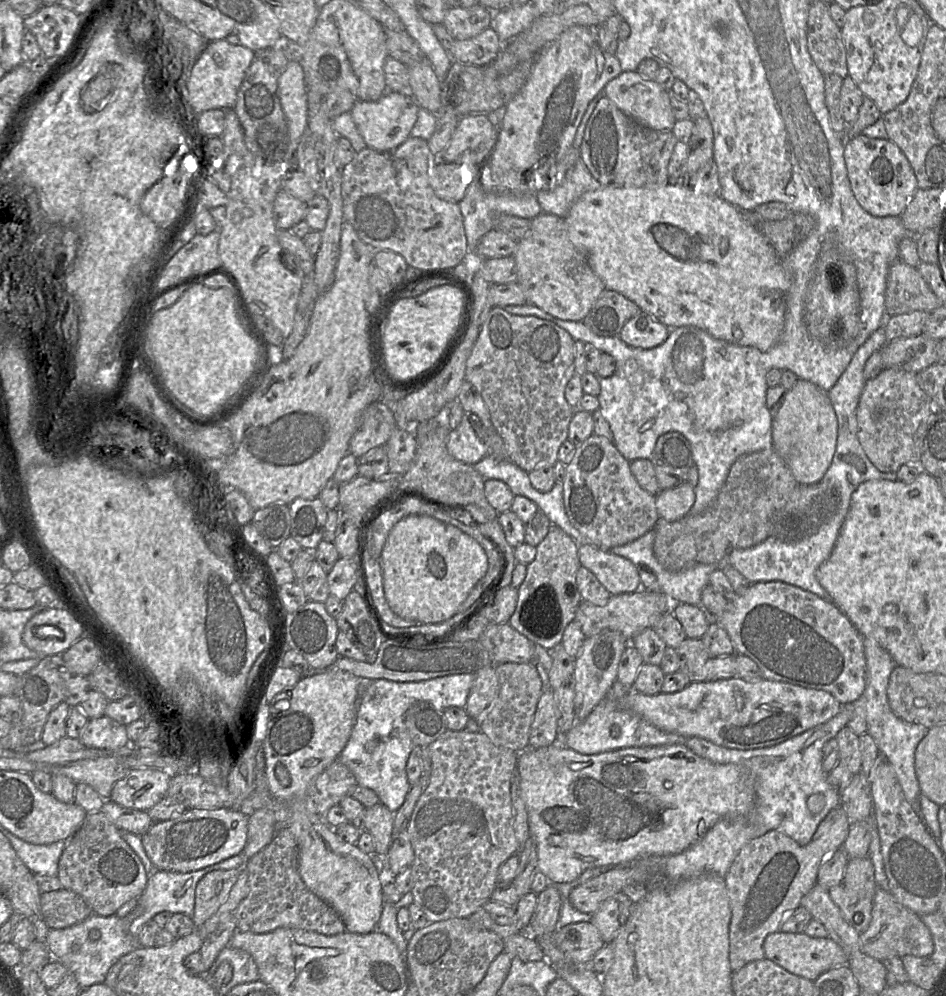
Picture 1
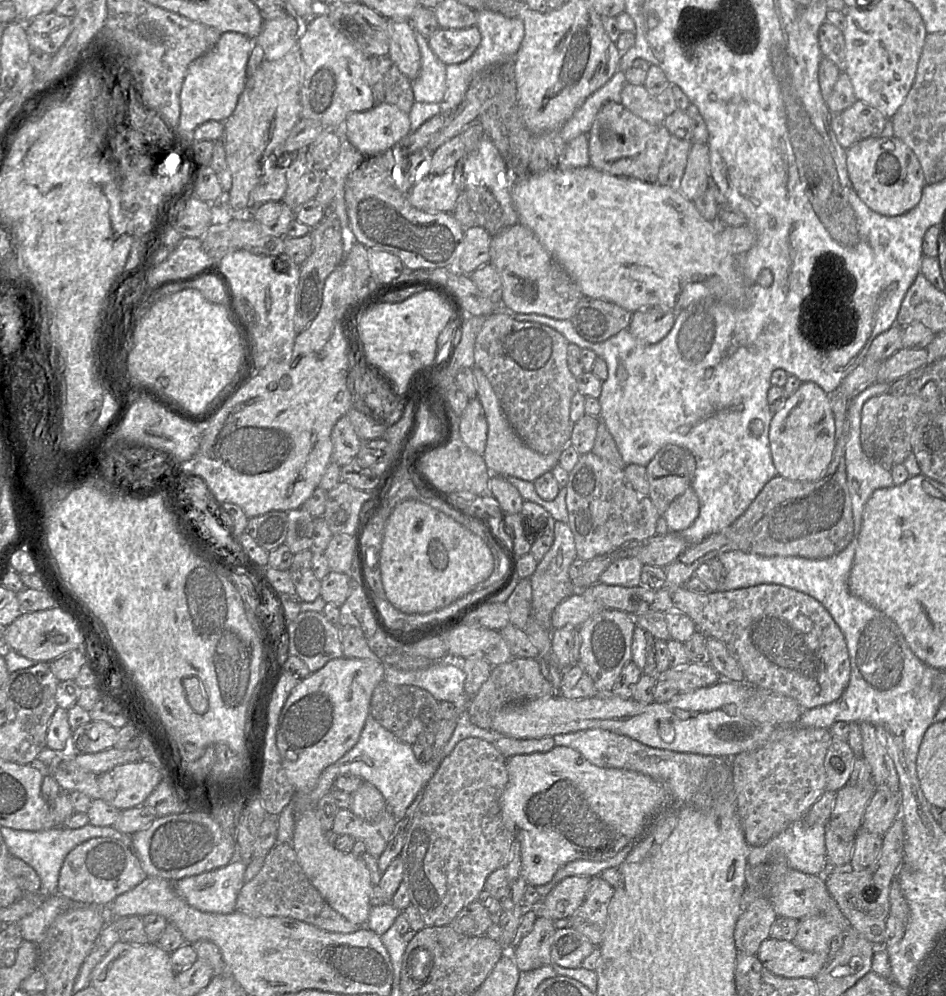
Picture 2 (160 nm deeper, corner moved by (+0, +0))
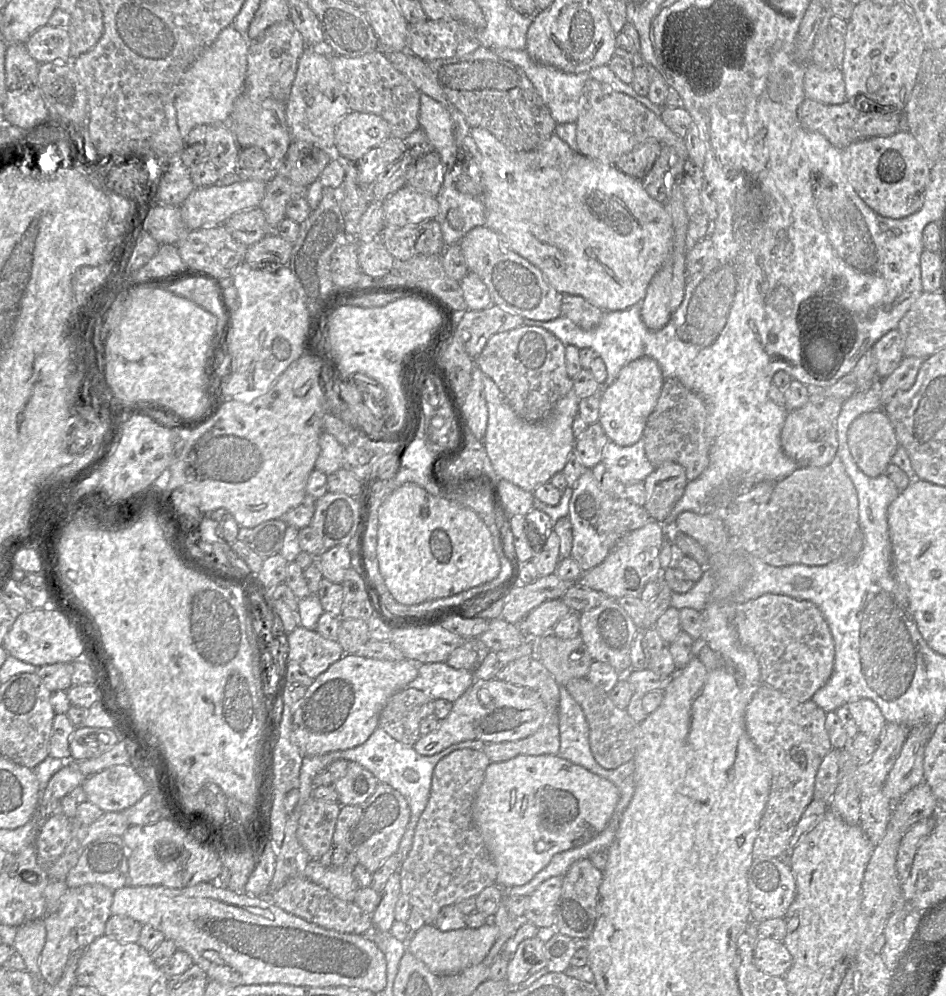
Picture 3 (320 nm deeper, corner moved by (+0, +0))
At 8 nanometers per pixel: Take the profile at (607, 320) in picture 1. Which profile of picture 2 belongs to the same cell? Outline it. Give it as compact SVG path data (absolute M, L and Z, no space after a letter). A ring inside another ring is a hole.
M583 297L570 318L575 330L584 339L604 342L630 325L633 313L615 303Z

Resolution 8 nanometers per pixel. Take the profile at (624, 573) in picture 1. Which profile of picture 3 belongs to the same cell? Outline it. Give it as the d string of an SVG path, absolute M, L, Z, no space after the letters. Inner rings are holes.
M650 520L645 526L622 537L603 562L582 572L576 582L605 593L613 599L623 596L639 596L650 581L661 579L660 550L665 540L665 526Z

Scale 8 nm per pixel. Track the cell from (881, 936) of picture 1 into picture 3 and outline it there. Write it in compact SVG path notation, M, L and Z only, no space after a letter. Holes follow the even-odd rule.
M759 937L753 954L755 966L771 976L784 976L792 965L792 956L781 941Z

